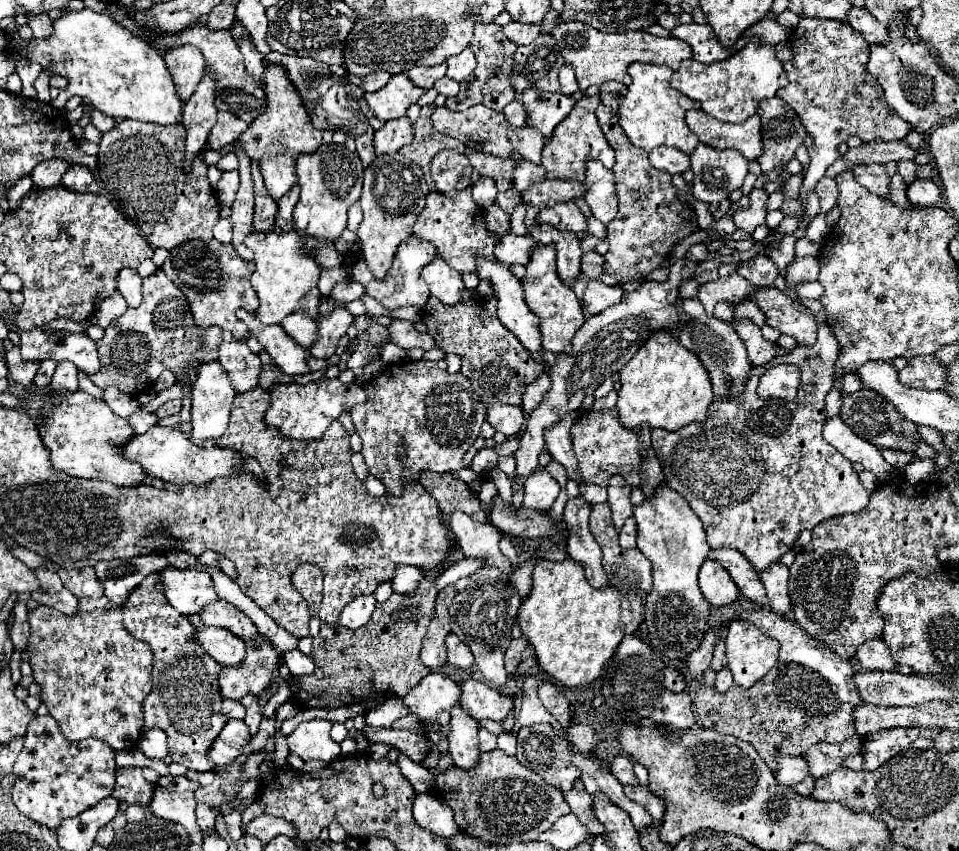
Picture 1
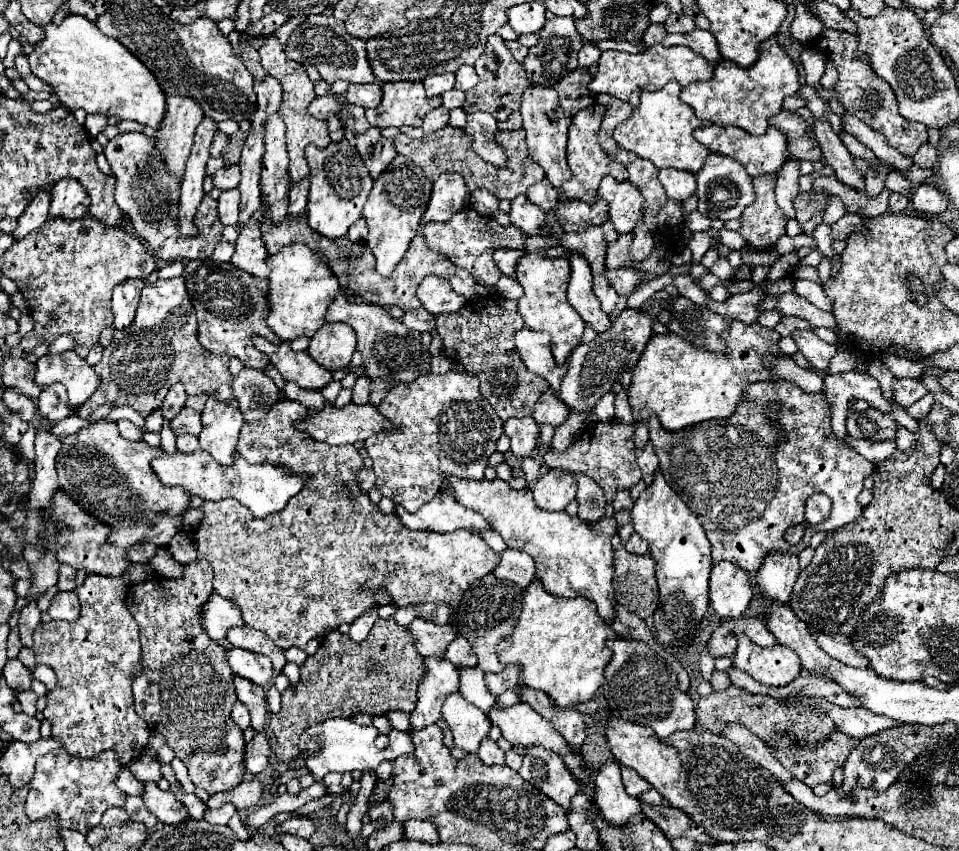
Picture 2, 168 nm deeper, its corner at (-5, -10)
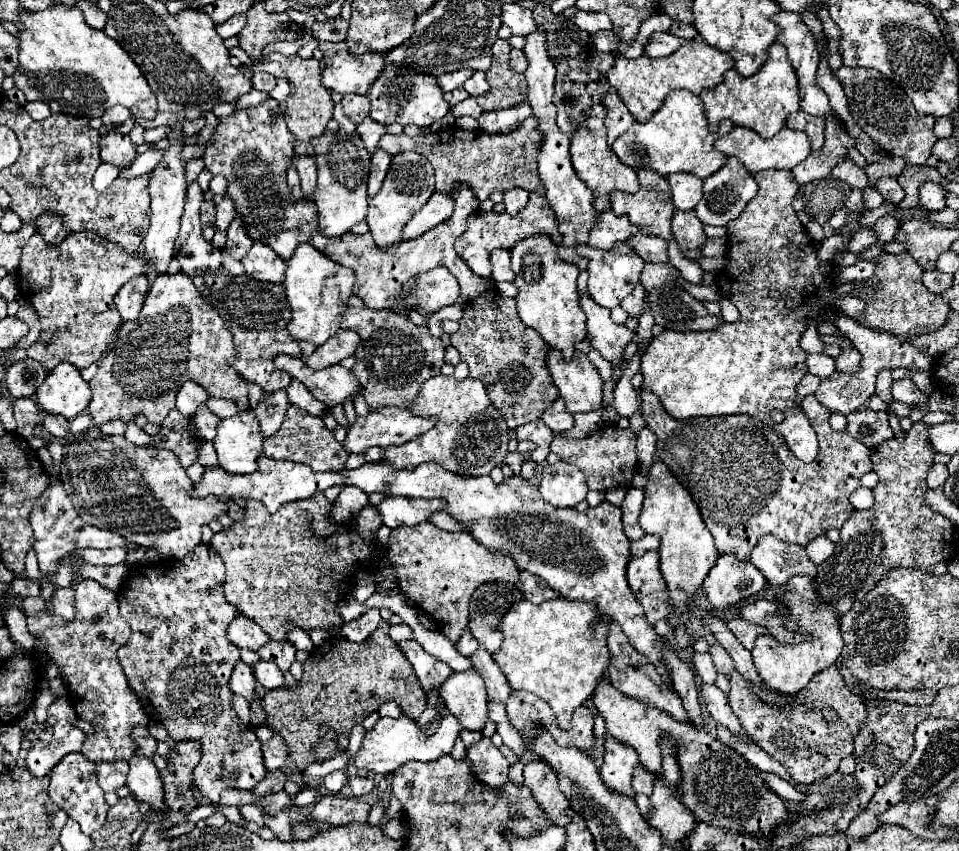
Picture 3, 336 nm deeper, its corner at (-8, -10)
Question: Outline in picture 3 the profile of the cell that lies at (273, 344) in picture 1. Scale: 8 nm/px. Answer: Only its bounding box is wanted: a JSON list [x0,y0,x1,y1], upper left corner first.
[275,356,359,406]

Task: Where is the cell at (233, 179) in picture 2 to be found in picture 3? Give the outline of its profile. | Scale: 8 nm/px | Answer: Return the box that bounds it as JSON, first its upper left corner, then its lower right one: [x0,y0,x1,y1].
[209,174,227,196]

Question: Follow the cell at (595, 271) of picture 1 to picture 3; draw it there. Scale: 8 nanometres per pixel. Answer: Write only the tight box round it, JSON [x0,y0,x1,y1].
[621,284,645,318]

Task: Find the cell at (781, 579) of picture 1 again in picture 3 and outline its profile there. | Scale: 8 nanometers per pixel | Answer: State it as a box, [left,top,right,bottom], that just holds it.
[751,536,817,588]

